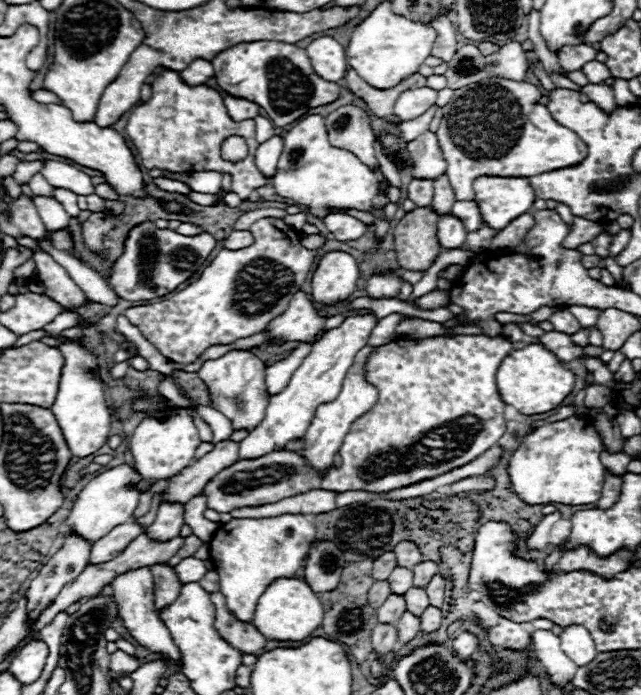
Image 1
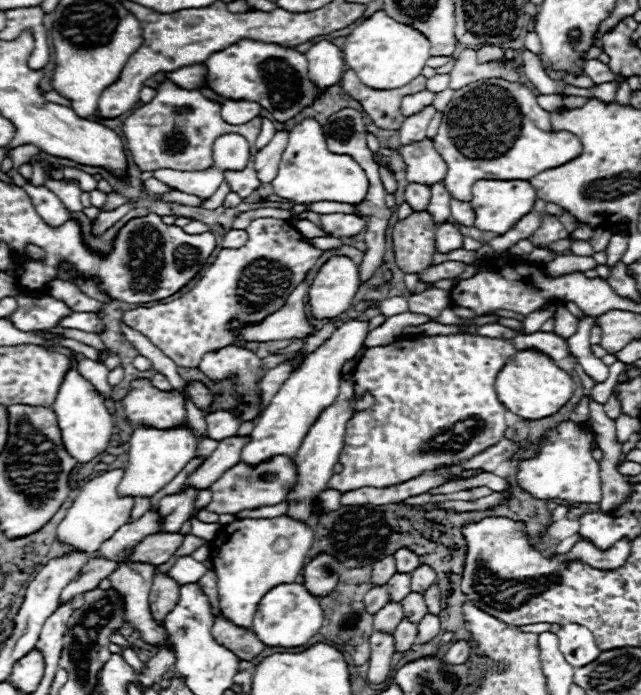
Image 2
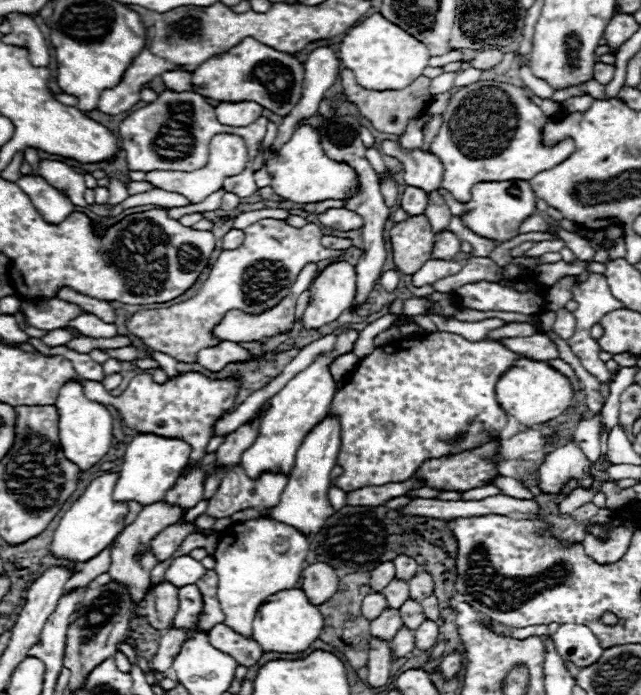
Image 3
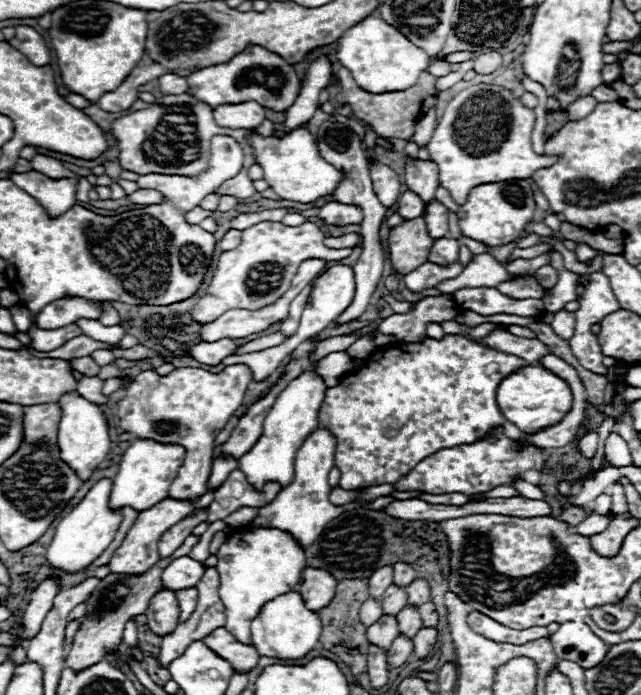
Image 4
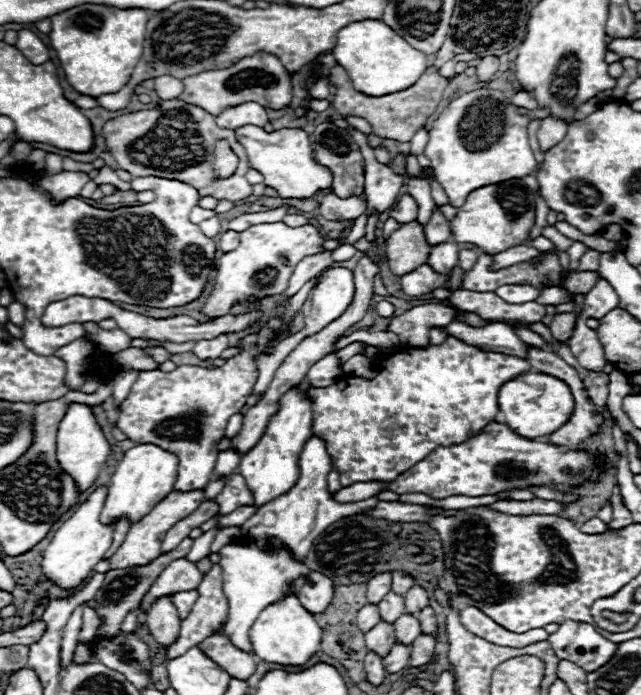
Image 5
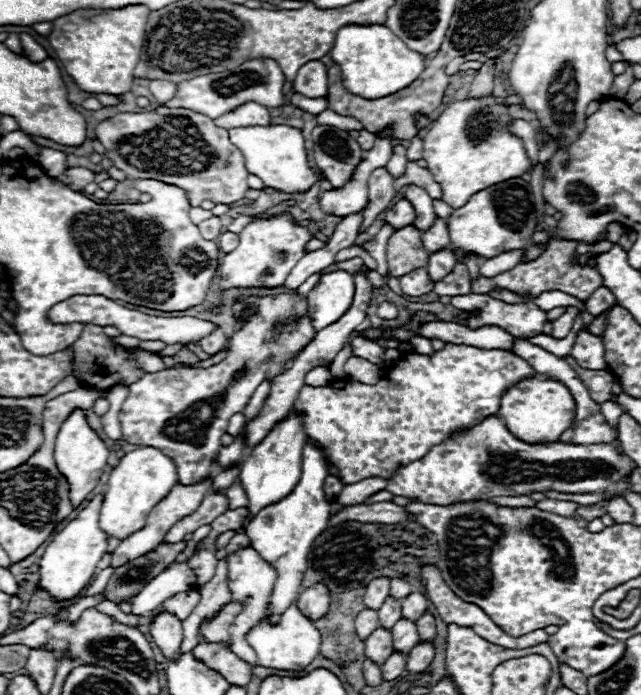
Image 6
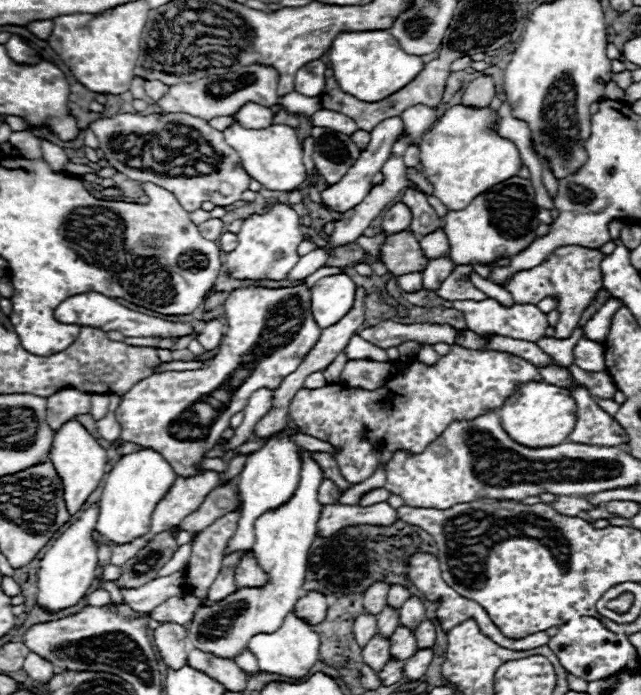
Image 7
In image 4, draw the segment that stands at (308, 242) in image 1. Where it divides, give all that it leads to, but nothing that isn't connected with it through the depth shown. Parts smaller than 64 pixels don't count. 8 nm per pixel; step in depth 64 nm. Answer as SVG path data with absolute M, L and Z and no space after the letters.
M346 234L342 238L324 238L324 244L328 248L354 248L358 244L358 236L356 234Z

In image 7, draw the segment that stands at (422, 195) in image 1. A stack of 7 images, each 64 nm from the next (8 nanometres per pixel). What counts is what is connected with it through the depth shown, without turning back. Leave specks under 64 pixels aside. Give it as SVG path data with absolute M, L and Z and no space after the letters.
M398 202L390 210L386 210L386 214L382 218L382 230L386 234L396 234L396 232L406 230L410 226L410 222L412 222L412 212L408 210L408 206Z

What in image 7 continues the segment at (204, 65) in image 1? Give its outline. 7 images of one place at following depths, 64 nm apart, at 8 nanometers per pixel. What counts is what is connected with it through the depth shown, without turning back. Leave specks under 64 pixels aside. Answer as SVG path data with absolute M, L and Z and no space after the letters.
M146 80L144 90L146 90L146 94L148 94L152 100L158 102L158 100L170 90L170 86L166 86L166 84L160 82L160 80Z

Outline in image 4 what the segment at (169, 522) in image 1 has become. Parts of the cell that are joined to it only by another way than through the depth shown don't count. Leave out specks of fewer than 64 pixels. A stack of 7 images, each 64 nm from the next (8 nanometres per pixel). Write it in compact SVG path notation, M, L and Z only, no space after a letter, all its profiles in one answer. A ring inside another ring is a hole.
M244 364L228 366L220 374L210 374L202 368L176 368L168 376L158 376L154 370L140 372L118 400L120 426L136 438L152 438L164 444L182 444L186 448L184 464L168 490L168 498L200 498L206 494L212 468L212 442L226 426L228 418L242 406L246 386L252 372ZM84 376L77 385L77 392L87 400L95 404L105 404L108 397L102 394L103 380L99 377Z

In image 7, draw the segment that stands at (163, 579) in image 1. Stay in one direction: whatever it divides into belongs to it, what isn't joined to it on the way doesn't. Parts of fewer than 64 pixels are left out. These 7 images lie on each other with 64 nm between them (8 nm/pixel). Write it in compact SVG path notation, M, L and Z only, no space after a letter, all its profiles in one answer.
M160 622L152 632L154 644L158 646L168 668L180 668L186 662L186 630L176 622Z

